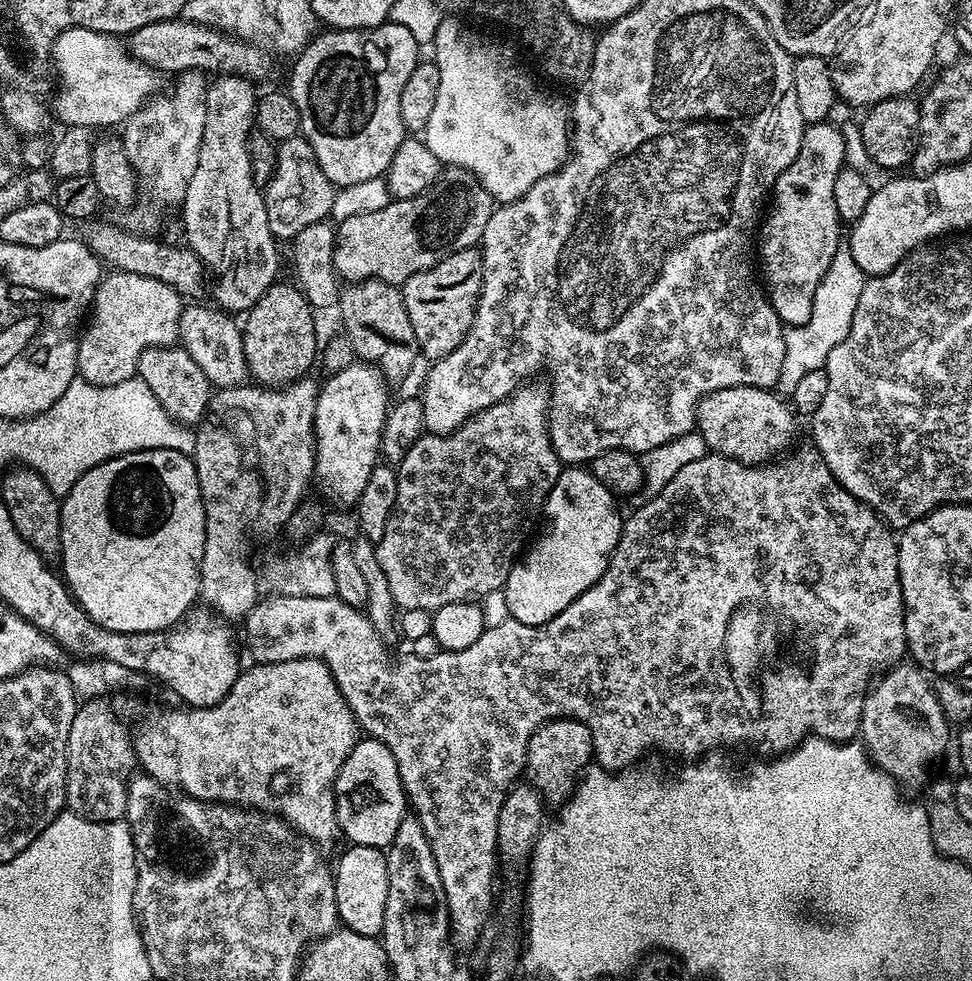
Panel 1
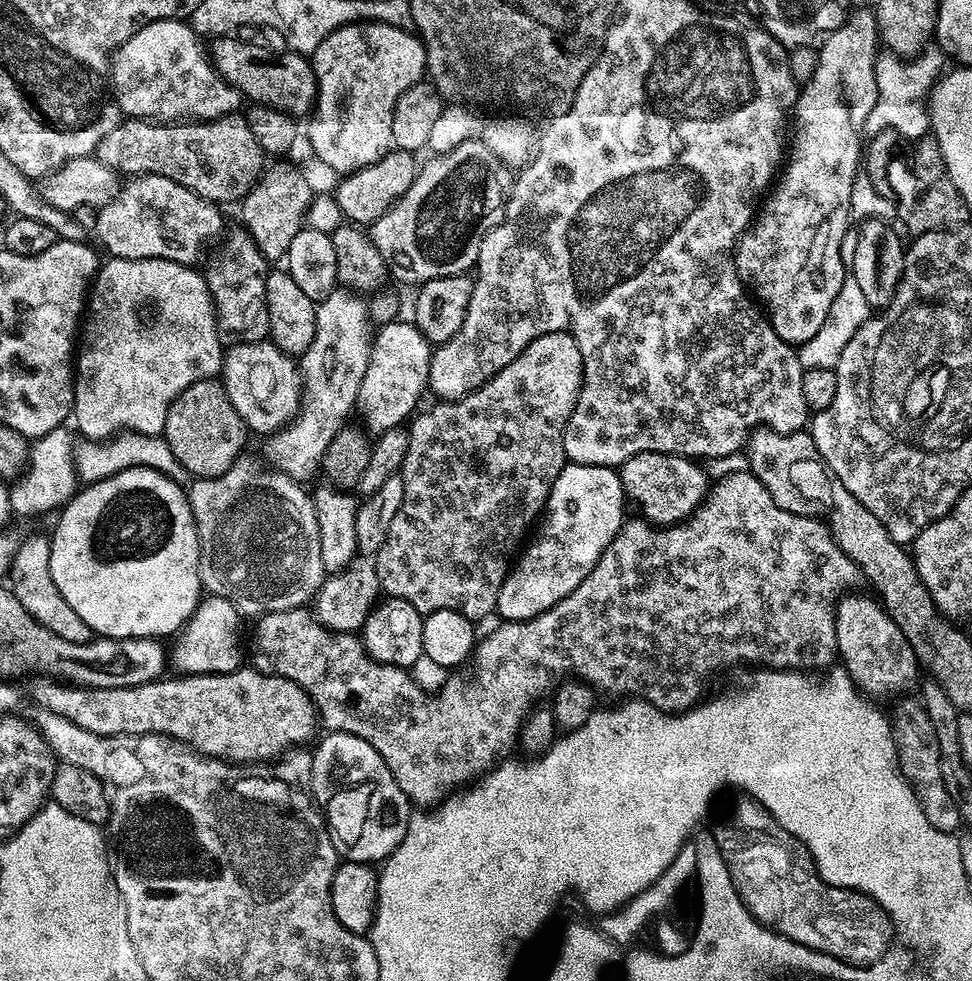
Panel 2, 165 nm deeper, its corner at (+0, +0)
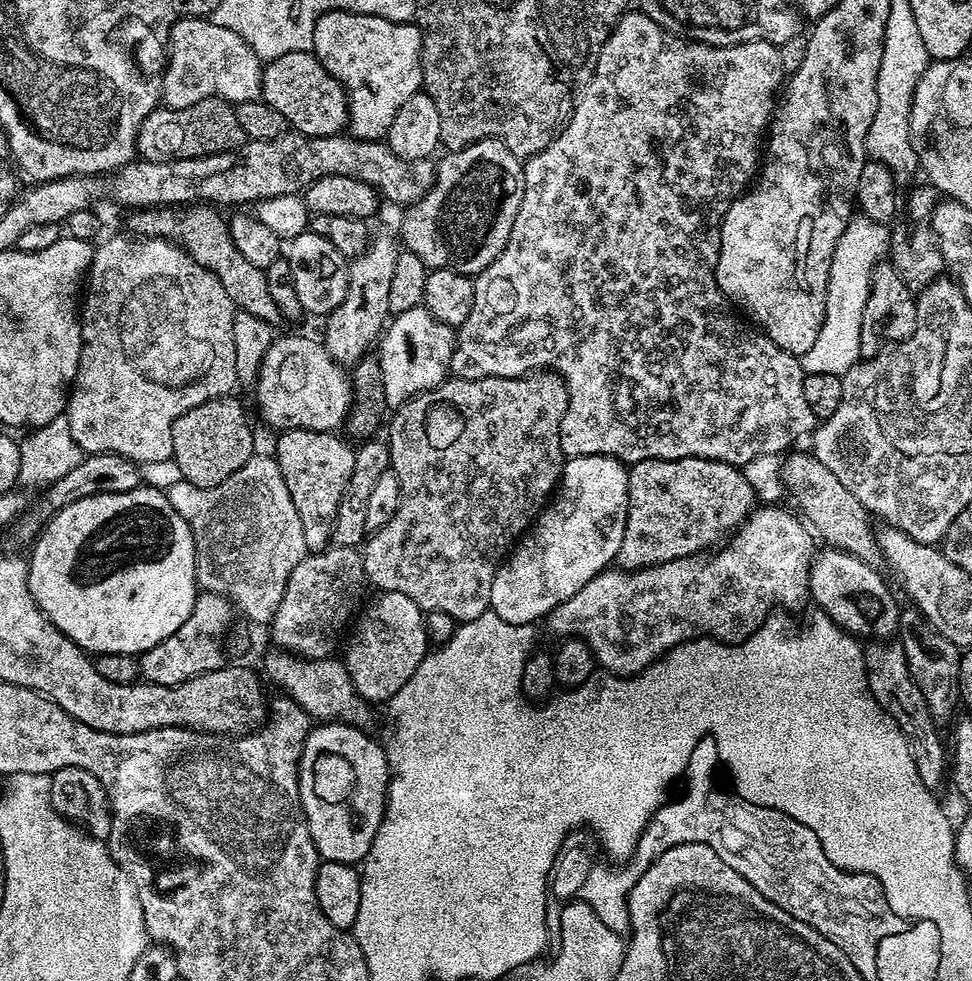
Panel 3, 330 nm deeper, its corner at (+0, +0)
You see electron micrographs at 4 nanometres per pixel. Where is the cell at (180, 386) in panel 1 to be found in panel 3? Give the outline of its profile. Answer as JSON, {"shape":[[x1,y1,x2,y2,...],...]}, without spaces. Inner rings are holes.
{"shape":[[231,395,219,396,194,410,186,410,172,427,172,459,176,461,183,479,198,487,214,487,225,482,230,474,246,465,254,455,252,428,248,416]]}

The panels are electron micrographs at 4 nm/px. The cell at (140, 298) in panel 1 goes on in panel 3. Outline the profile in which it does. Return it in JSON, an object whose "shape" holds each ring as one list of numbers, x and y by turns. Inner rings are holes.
{"shape":[[132,234,123,235,110,237,92,254,92,266,88,270,86,291,82,296,82,307,79,309,84,345,80,355,78,374,72,381,68,393,66,415,70,422,70,434,74,436,74,442,78,442,81,453,113,452,143,466,172,459,172,427,178,418,182,418,182,414,186,414,186,410,194,410,194,406,202,406,202,402,210,402,219,396,229,395,233,391,231,388,237,387,234,366,234,318,237,309,233,305,230,294,226,294,220,279,198,262,194,262,192,255,184,251,180,245,172,243,171,240,137,238]]}

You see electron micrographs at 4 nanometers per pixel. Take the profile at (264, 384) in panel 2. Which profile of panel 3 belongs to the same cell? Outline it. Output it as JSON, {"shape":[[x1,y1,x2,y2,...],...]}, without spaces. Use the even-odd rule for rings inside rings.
{"shape":[[280,336,272,341,266,358,256,375,256,408,260,416,275,430,304,428,308,432,335,433,345,427,348,411,352,408,352,381,349,373,324,348,319,339,311,340,308,336]]}

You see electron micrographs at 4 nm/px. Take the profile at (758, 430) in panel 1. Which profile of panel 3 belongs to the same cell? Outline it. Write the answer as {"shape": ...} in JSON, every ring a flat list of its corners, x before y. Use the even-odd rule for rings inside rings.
{"shape":[[807,451,804,452,797,456,789,455,783,461,783,484,790,496,792,492,796,499,801,512,799,515,807,521,811,531,819,539,821,536,825,540,828,548,838,548,841,552,849,552,862,558,870,565,879,565,882,560,880,545,876,543,876,532,872,528,870,514,864,509,862,502,858,502,858,498,854,498,854,494,850,494,850,490,846,490,846,486,842,486,842,482,838,482,838,478,834,478,834,474,826,470,826,466,822,466,822,462,818,462]]}

